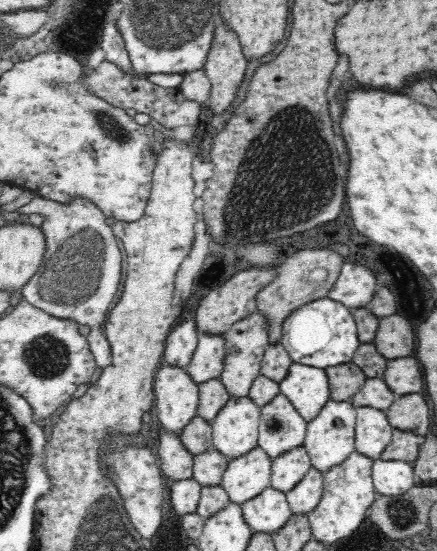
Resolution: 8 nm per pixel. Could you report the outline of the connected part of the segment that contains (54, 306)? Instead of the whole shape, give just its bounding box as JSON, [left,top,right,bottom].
[17,195,122,369]

